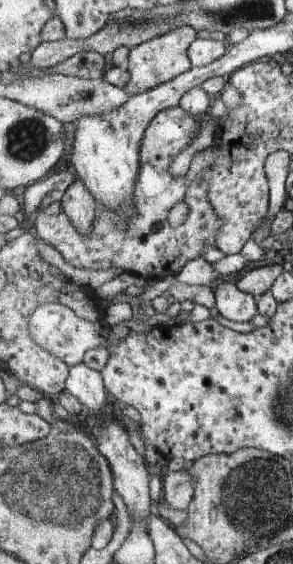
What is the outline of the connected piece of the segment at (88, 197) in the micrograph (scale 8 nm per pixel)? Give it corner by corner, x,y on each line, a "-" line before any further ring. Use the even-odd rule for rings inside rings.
79,178
64,193
61,209
72,219
73,225
80,231
91,231
98,212
96,197
90,193
85,182

